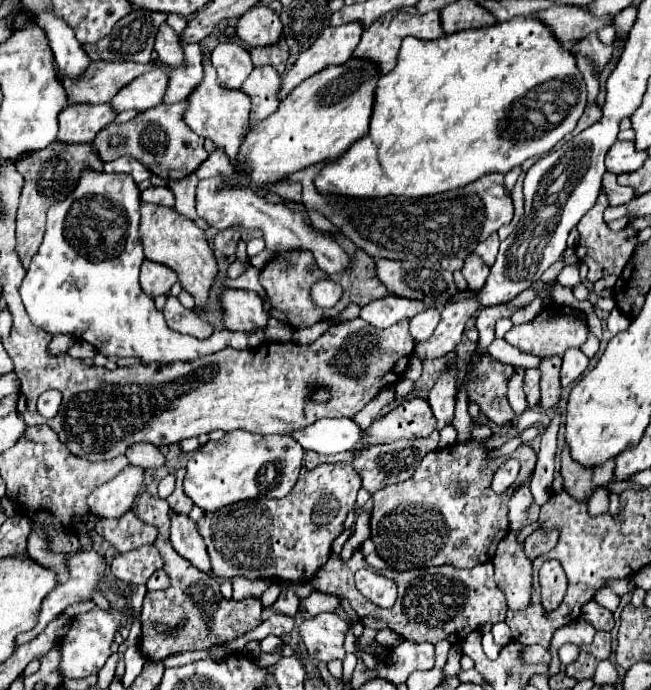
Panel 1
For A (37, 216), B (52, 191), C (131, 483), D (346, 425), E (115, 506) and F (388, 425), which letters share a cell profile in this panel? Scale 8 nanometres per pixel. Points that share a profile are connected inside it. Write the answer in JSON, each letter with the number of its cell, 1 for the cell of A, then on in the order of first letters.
{"A":1,"B":1,"C":2,"D":3,"E":2,"F":4}

